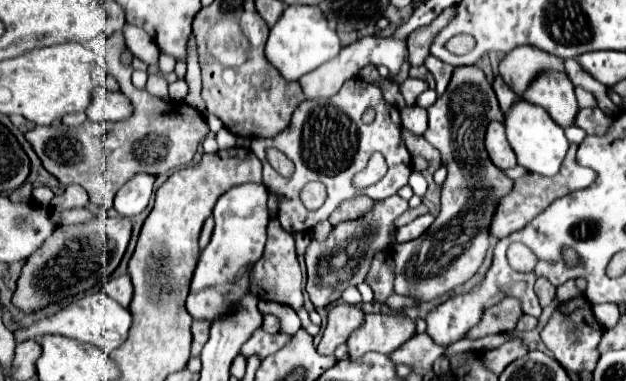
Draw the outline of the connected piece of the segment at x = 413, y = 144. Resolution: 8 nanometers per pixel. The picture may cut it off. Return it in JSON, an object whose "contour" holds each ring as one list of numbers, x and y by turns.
{"contour":[[402,129,402,139,404,139,404,143,406,143,410,153,418,153,418,155,422,155,422,157,426,157,430,161,430,169,428,171,434,173,440,167,440,153,430,143,426,143,424,137,414,135,408,129]]}

